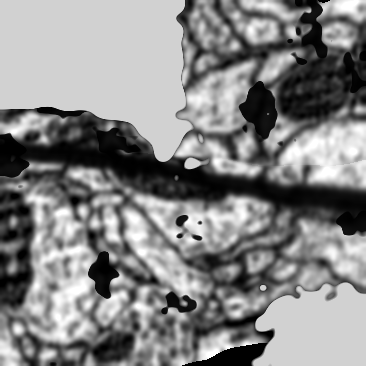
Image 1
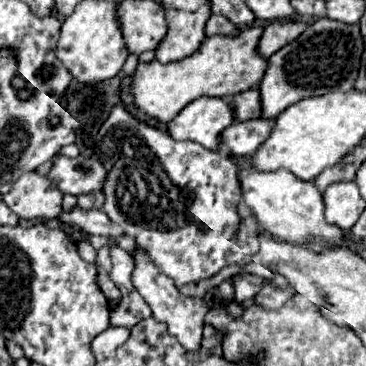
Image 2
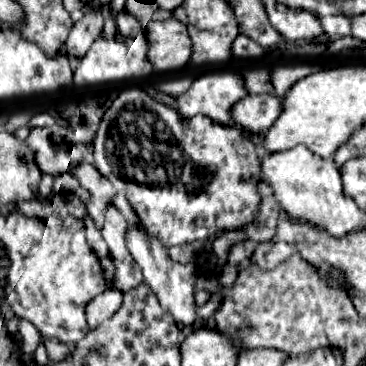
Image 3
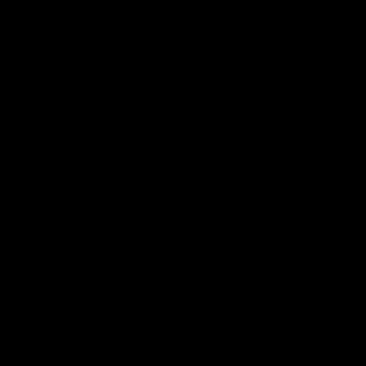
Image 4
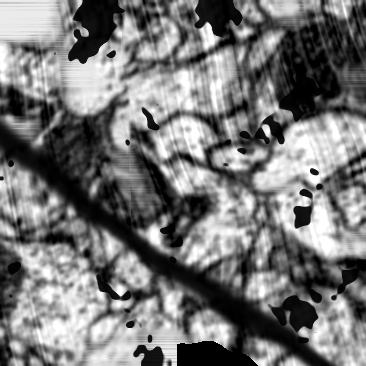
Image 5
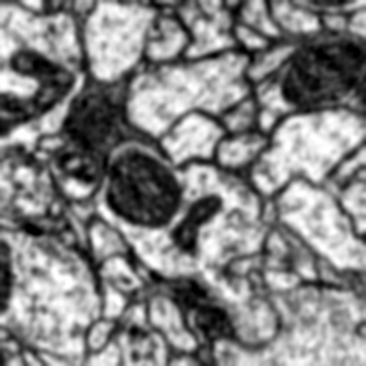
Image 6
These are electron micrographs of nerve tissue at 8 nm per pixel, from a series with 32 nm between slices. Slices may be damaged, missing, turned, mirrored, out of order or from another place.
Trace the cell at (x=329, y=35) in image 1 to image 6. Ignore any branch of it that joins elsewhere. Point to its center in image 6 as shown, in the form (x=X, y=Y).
(x=365, y=25)

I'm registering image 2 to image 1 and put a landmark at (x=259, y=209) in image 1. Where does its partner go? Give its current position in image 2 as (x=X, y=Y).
(x=218, y=217)

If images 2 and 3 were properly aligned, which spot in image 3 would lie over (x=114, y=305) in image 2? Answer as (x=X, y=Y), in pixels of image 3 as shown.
(x=105, y=268)

